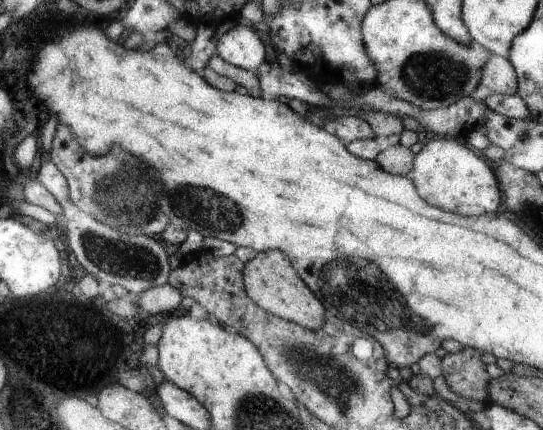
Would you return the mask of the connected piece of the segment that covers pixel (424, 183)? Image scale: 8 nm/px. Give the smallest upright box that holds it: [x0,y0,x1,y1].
[406,137,501,215]

